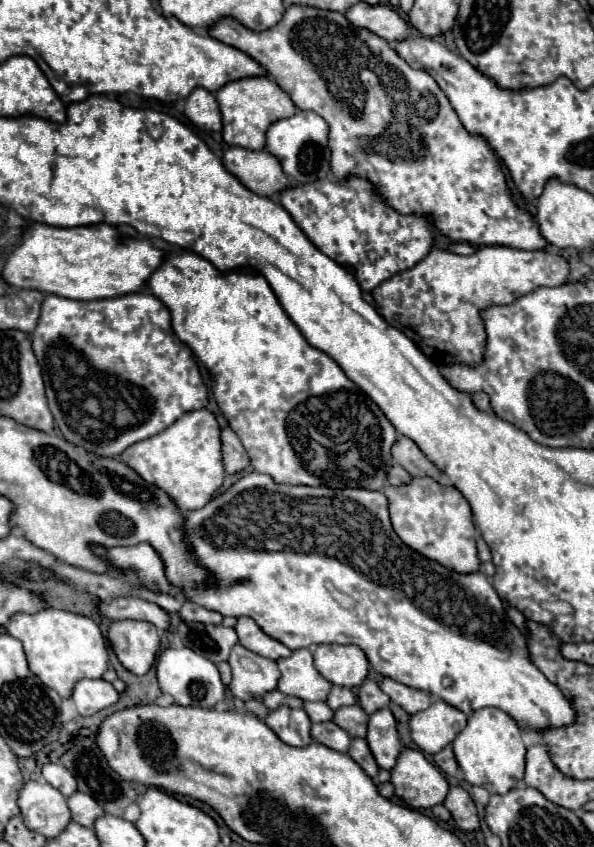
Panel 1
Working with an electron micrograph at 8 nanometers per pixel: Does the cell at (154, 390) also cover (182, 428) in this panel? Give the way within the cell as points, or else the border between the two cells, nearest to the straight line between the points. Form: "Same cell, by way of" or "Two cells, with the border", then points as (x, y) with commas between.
Two cells, with the border (129, 448), (132, 444), (158, 435), (162, 430), (169, 428), (180, 416), (186, 415), (186, 412), (206, 408)

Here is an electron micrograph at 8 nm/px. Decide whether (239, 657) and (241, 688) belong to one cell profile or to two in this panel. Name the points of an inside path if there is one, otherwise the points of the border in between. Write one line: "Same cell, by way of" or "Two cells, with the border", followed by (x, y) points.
Same cell, by way of (235, 664)

